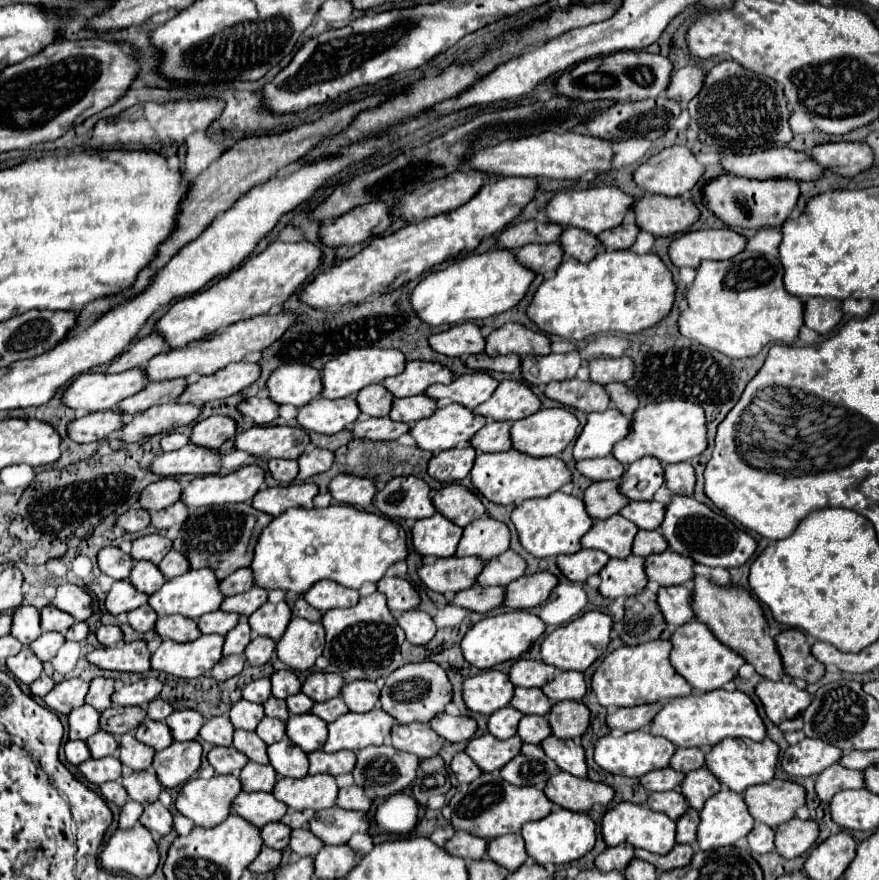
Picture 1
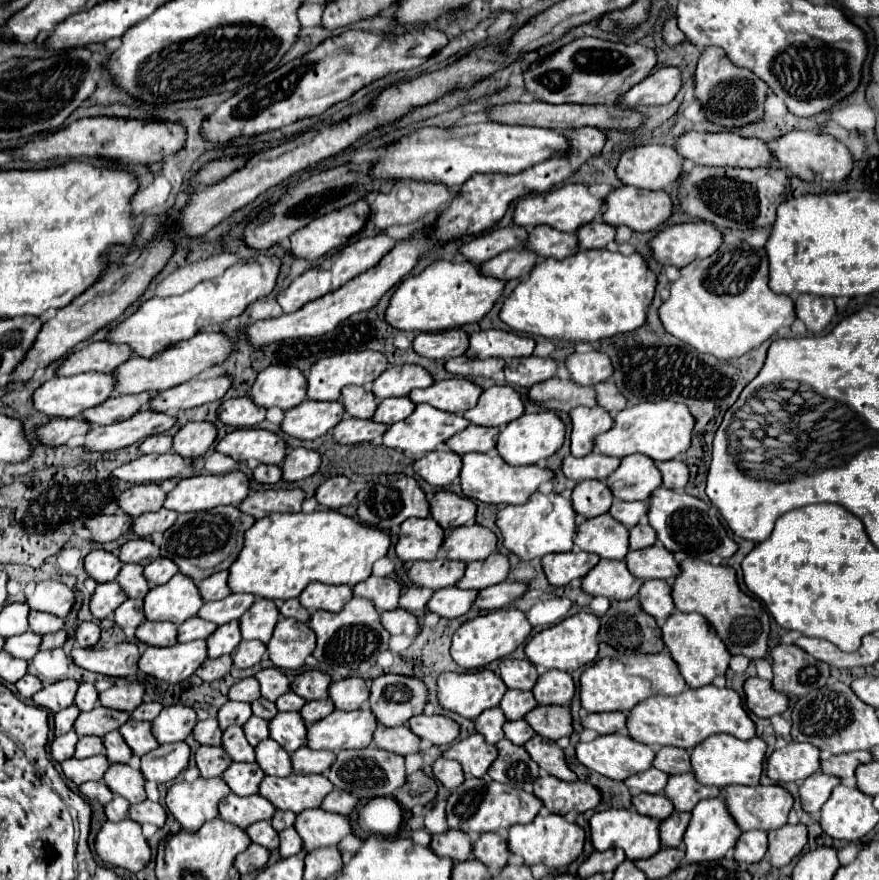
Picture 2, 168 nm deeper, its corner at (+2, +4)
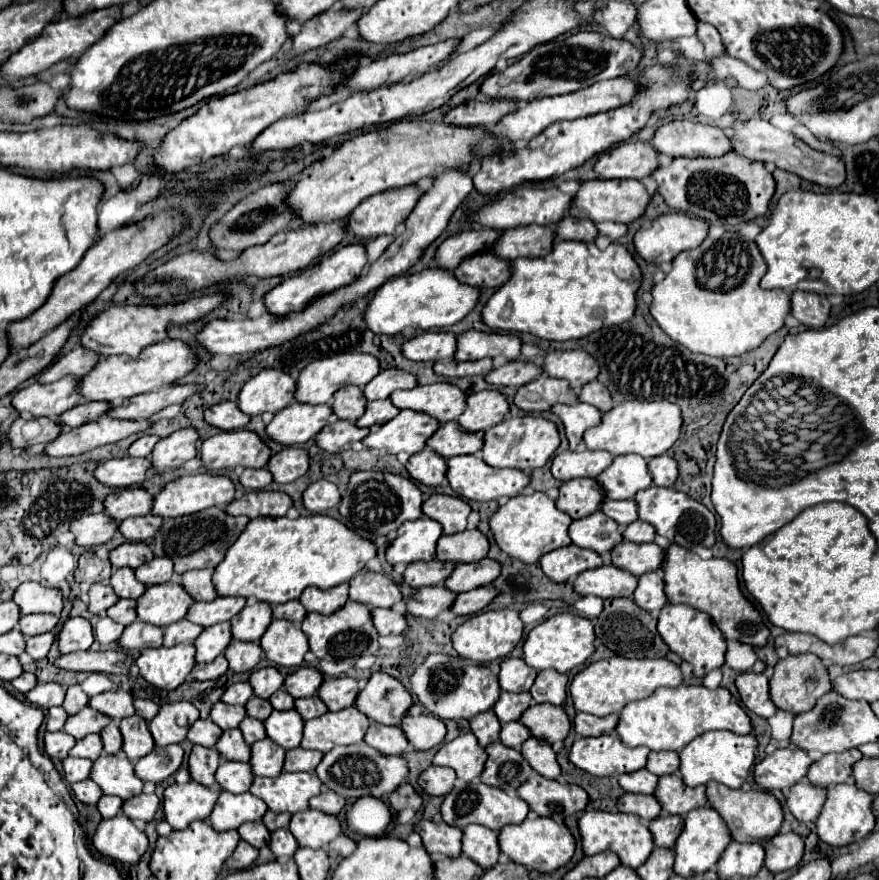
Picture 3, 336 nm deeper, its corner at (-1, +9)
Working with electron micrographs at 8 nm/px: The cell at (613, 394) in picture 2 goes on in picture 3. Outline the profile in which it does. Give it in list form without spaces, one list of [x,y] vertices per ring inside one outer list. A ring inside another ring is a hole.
[[[598,380],[588,382],[588,384],[580,390],[578,402],[588,402],[588,404],[596,406],[600,412],[606,412],[608,408],[612,408],[612,396],[608,394],[606,386],[600,384]]]

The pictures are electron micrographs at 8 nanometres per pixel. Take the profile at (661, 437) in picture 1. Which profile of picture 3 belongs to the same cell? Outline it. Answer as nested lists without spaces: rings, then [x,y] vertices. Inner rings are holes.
[[[622,402],[602,414],[598,426],[584,432],[584,444],[588,450],[606,450],[612,456],[640,454],[644,460],[664,454],[680,436],[680,408],[668,402]]]

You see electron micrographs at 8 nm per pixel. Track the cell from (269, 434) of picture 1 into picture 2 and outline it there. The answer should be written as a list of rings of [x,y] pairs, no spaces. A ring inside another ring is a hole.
[[[235,429],[227,437],[217,443],[217,451],[233,457],[235,461],[257,459],[259,463],[273,463],[281,465],[285,459],[285,441],[267,431],[267,429]]]

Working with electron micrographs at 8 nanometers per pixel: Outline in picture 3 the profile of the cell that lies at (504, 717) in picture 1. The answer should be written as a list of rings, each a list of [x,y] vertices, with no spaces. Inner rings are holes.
[[[492,710],[488,712],[482,712],[478,716],[474,716],[470,720],[470,730],[472,734],[478,738],[478,744],[480,746],[488,746],[488,744],[494,744],[498,742],[498,734],[500,734],[500,720],[492,714]]]

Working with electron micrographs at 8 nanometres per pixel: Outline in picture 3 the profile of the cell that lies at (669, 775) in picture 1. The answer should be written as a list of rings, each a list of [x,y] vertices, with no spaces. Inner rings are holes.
[[[646,768],[636,770],[632,774],[622,774],[618,778],[618,784],[622,786],[624,792],[638,792],[638,794],[654,794],[656,782],[658,782],[658,776],[654,776]]]

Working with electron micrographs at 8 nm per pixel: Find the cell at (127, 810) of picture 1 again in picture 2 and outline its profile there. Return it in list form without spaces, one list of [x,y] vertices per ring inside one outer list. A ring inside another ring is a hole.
[[[115,795],[115,799],[105,805],[105,813],[109,821],[123,821],[129,813],[129,801],[121,795]]]

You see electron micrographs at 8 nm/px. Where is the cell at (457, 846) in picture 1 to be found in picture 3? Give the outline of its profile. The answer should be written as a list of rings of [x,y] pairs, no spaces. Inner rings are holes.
[[[420,820],[414,824],[414,832],[420,834],[424,848],[432,856],[460,856],[462,830],[448,826],[446,822]]]

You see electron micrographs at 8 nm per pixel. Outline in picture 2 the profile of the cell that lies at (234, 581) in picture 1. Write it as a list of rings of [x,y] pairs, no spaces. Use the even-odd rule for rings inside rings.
[[[219,571],[219,573],[213,573],[209,579],[203,579],[199,583],[201,585],[201,597],[205,601],[217,601],[217,599],[231,595],[227,579],[229,579],[229,571]]]

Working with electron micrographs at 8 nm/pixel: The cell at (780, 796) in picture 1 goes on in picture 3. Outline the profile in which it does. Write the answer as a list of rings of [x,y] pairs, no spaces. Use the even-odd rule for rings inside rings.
[[[708,782],[706,784],[706,798],[708,798],[708,806],[714,808],[722,820],[726,822],[730,836],[734,842],[756,842],[756,844],[764,844],[768,842],[772,836],[778,834],[784,814],[782,808],[778,804],[778,800],[762,790],[732,790],[728,786],[720,786],[718,782]]]

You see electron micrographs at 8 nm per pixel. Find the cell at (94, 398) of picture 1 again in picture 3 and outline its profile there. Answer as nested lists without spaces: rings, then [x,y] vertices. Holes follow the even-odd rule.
[[[68,376],[52,384],[30,384],[18,390],[12,398],[12,406],[20,414],[28,414],[32,418],[44,416],[56,420],[64,410],[70,410],[80,402],[80,394],[76,394],[76,378]]]

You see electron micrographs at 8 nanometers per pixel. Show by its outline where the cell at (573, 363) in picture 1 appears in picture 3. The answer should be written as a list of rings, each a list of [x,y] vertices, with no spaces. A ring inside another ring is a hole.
[[[512,360],[504,366],[490,370],[484,380],[492,386],[522,386],[540,376],[540,366],[526,362],[526,360]]]

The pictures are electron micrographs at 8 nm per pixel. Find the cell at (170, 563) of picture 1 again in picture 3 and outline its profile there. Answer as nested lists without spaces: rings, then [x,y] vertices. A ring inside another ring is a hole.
[[[154,558],[154,560],[146,562],[144,566],[140,566],[136,570],[136,578],[144,586],[164,584],[164,582],[172,580],[172,576],[174,576],[174,570],[172,570],[172,560],[170,558]]]

